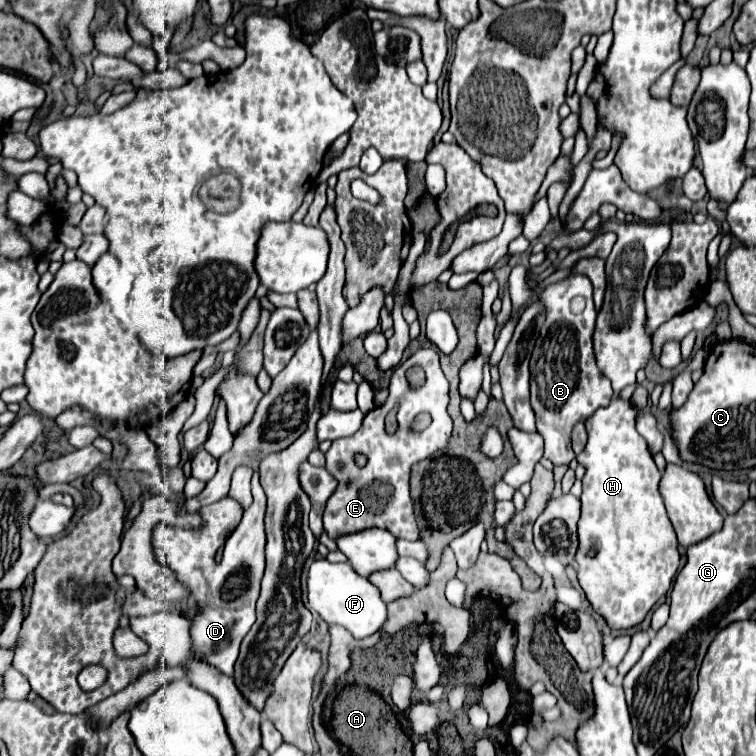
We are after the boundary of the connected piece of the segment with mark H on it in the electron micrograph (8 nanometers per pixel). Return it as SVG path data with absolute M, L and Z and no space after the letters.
M614 393L608 407L598 409L584 421L588 441L584 451L576 455L576 461L586 469L586 473L582 479L578 551L574 561L580 587L584 589L592 609L606 619L610 629L632 629L640 625L648 611L668 593L680 567L676 533L658 491L660 471L654 465L646 439L634 427L636 417L638 407Z

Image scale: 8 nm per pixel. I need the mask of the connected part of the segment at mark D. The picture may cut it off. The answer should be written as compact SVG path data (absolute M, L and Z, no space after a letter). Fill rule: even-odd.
M254 473L252 477L252 497L254 501L244 511L244 517L240 505L226 495L220 501L198 509L198 515L202 517L202 527L198 529L166 527L166 523L158 523L152 529L152 547L156 561L168 567L188 591L188 597L176 601L174 609L180 615L186 615L186 609L194 605L194 617L190 619L192 653L196 655L196 659L204 659L210 667L220 669L220 673L224 675L232 675L240 643L256 621L254 607L258 601L260 581L266 565L264 561L266 495L258 481L258 473ZM238 519L242 521L238 523ZM224 543L228 545L224 549L222 563L218 563L216 567L214 555Z

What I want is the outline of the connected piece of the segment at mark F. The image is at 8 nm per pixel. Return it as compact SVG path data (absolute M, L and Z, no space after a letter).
M316 559L306 577L308 585L308 609L318 613L328 625L342 625L354 639L364 639L376 633L386 621L386 603L380 599L380 591L360 577L348 563L330 563L328 559Z

